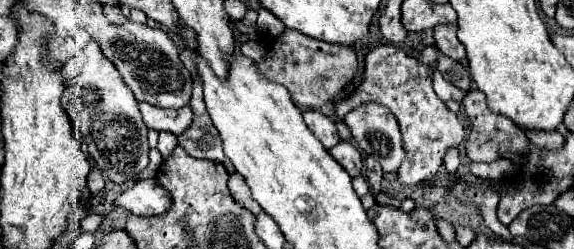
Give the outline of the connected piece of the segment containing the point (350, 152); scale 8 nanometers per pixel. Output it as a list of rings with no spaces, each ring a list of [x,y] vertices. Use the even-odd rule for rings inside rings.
[[[341,141],[339,145],[327,149],[331,153],[331,157],[351,175],[351,177],[357,177],[361,175],[361,167],[363,167],[363,161],[361,161],[361,153],[357,151],[357,147],[353,147],[351,143],[347,141]]]

